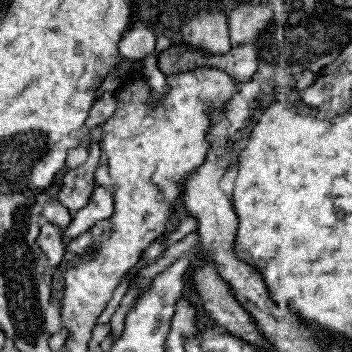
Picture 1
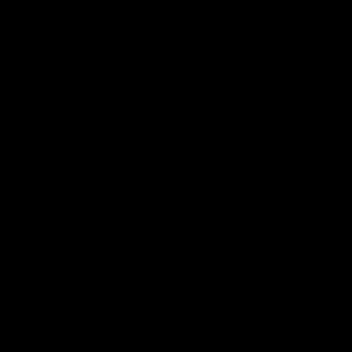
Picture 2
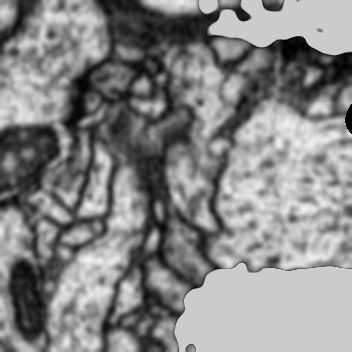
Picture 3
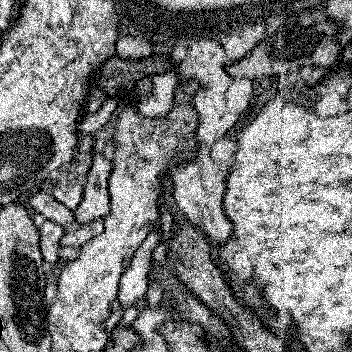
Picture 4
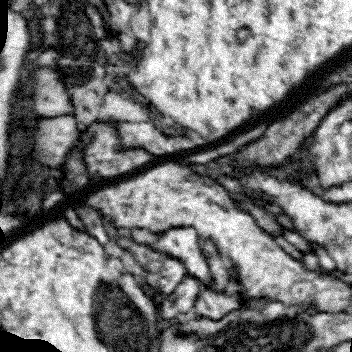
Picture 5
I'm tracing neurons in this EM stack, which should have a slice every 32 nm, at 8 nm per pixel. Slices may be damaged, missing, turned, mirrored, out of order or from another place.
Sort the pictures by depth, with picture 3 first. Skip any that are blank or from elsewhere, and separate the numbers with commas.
3, 4, 5, 1

